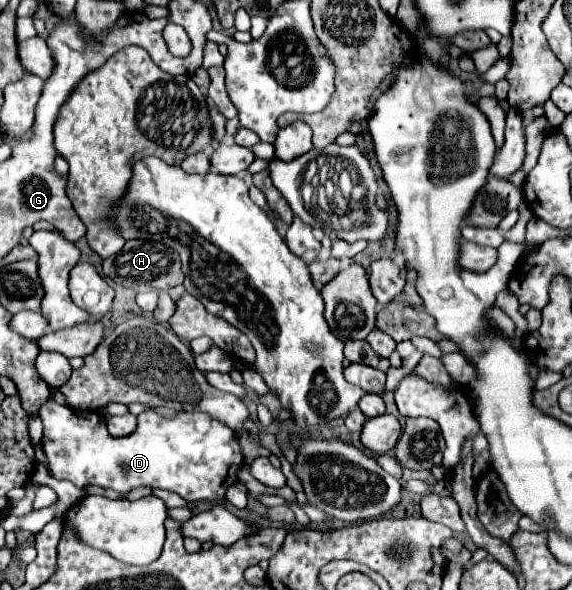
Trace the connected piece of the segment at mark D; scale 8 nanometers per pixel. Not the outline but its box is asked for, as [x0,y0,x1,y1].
[39,399,243,503]

